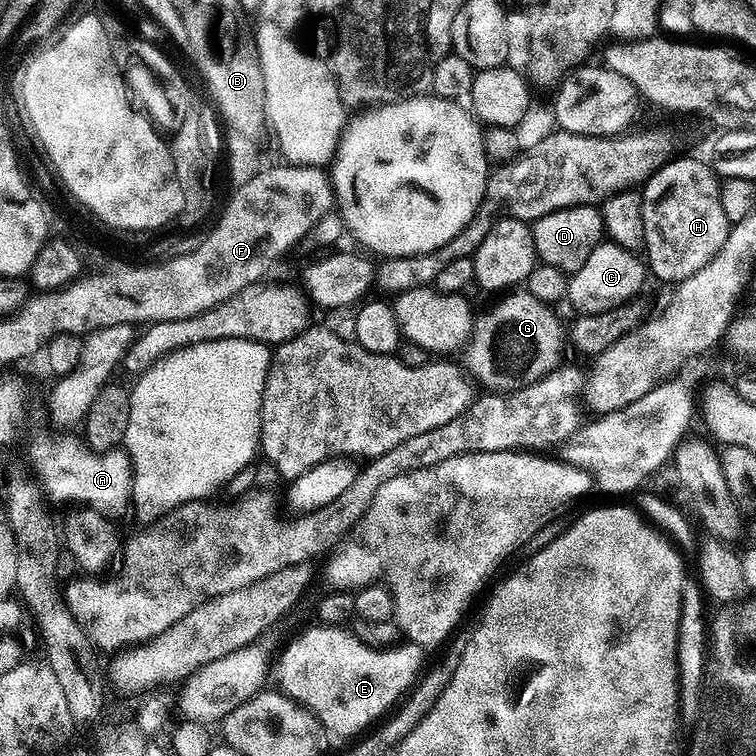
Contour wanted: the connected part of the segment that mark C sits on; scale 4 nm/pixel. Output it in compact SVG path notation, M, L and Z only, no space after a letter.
M605 239L594 246L594 250L590 250L590 258L586 258L582 270L569 275L567 303L573 304L577 313L586 316L621 308L639 297L636 295L644 288L644 276L646 277L646 264L637 253L615 244L613 240Z

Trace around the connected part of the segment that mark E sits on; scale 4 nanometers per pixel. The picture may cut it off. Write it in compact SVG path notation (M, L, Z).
M319 622L313 623L313 625L313 628L298 633L281 650L277 660L275 657L275 687L284 695L289 696L296 704L304 705L316 717L317 725L321 729L329 728L330 731L337 732L340 736L359 737L365 730L371 729L381 718L387 717L401 703L405 693L416 684L425 667L425 649L411 642L396 644L393 648L371 648L366 641L359 640L354 633L348 632L352 630L347 627Z

